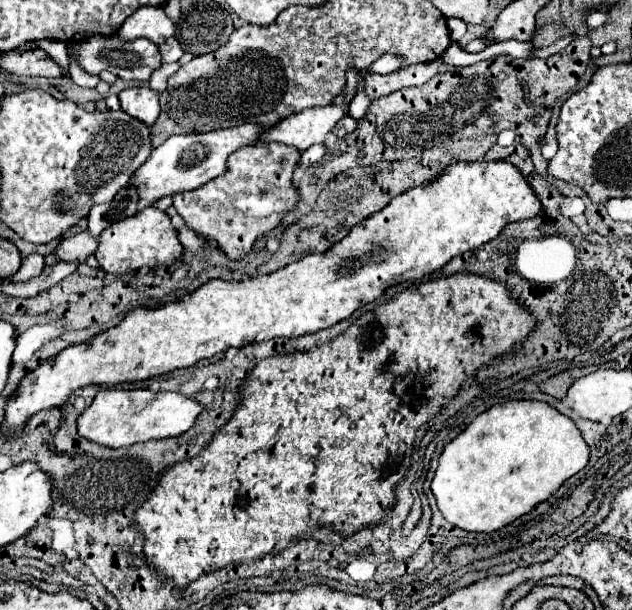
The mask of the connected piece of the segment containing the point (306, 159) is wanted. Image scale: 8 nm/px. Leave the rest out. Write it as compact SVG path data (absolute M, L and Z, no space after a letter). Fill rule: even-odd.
M323 144L311 146L309 150L301 152L301 156L299 156L299 168L301 168L301 170L307 170L307 168L309 168L311 164L315 164L323 154L325 154L325 146L323 146Z

